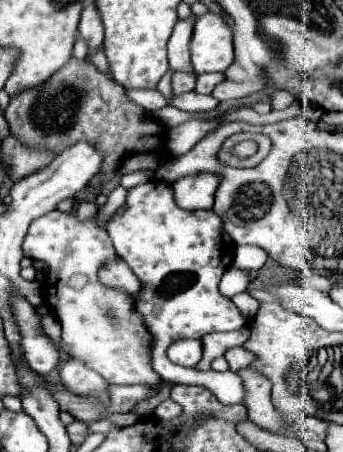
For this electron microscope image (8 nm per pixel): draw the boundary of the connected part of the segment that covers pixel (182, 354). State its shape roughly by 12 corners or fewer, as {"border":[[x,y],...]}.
{"border":[[200,340],[170,344],[168,358],[194,368],[202,358]]}

